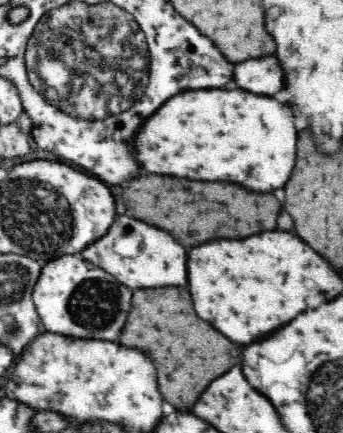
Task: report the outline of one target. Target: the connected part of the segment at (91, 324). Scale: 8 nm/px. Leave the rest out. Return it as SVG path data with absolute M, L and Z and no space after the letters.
M62 256L58 260L50 260L41 268L32 300L40 315L41 326L48 332L114 342L118 340L126 324L126 316L132 308L130 296L132 290L102 268L96 268L78 256Z

